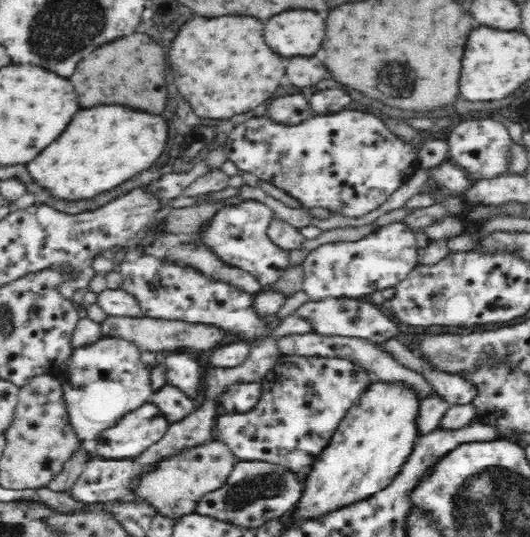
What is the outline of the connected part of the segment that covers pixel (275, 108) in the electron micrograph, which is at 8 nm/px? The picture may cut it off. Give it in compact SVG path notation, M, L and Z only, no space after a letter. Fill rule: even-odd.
M291 95L291 97L275 99L269 105L267 117L275 123L291 126L311 119L313 111L309 109L309 104L305 97Z

